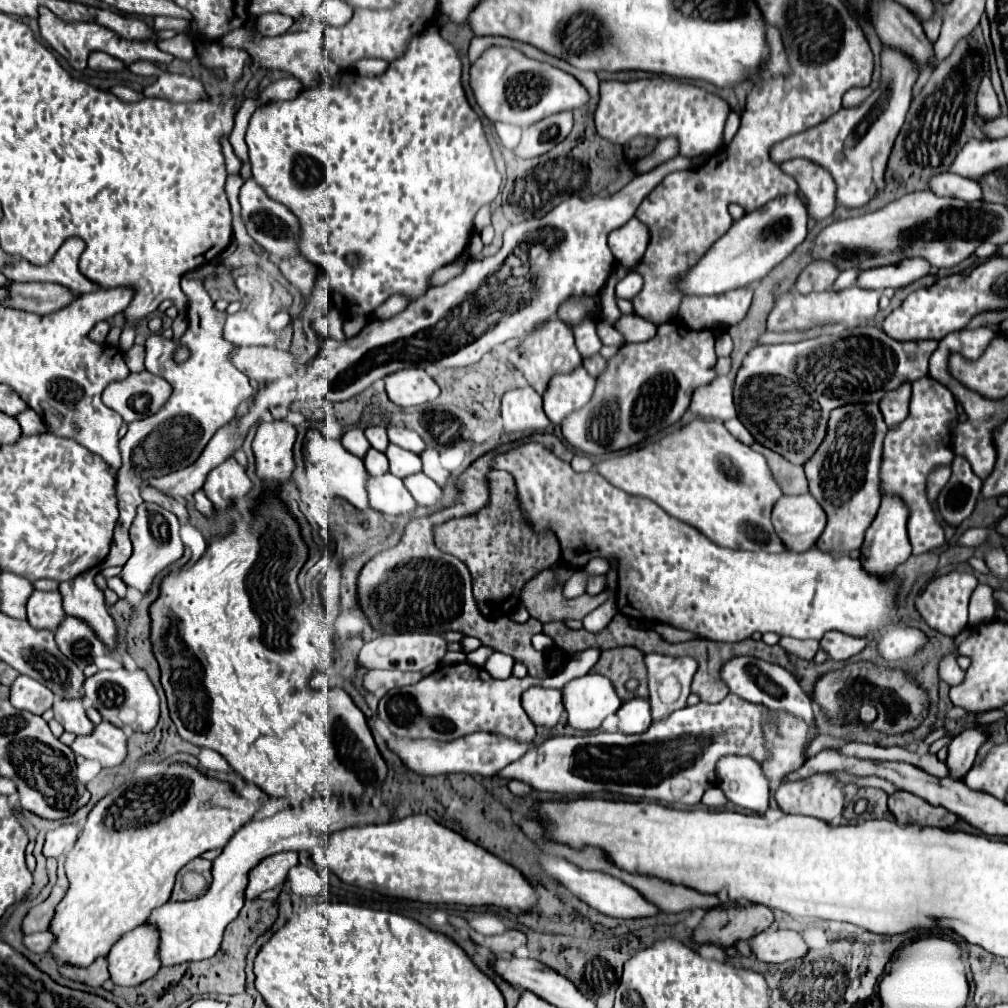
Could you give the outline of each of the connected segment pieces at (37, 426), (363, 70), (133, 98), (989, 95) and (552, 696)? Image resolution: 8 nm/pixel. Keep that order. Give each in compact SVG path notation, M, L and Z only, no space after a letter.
M26 408L24 412L20 412L20 414L16 414L14 416L16 420L18 420L18 424L20 424L20 428L22 428L22 434L24 436L32 436L32 434L44 434L44 422L42 422L42 418L38 416L38 414L34 414L34 410L30 410L30 408Z
M366 58L366 60L358 60L354 64L354 70L362 76L378 76L388 68L388 62L378 60L378 58Z
M114 86L112 92L124 102L138 102L138 98L144 98L144 94L138 94L138 92L134 92L134 90L126 88L126 86Z
M982 78L980 88L978 88L978 98L976 98L976 112L982 118L996 118L1000 116L1000 104L996 98L996 92L990 84L990 78Z
M532 686L522 694L522 708L536 726L554 728L564 712L562 692Z

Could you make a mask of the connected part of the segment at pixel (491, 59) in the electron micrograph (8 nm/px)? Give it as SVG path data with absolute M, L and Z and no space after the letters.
M490 46L490 50L470 66L470 86L476 104L490 122L506 122L522 128L546 116L576 110L590 100L590 94L586 94L584 86L572 74L528 58L510 46Z

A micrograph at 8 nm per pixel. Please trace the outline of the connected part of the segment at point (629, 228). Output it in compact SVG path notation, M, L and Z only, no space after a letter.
M638 218L628 220L624 226L620 226L608 236L608 246L618 266L624 268L634 268L642 260L648 242L650 242L648 226L642 224Z

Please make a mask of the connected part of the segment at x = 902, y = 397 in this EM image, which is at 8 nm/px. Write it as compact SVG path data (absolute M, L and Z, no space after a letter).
M902 384L892 394L888 392L882 398L880 410L882 410L884 420L886 420L888 426L896 426L896 424L900 424L908 416L908 400L910 400L910 394L912 394L910 384Z

